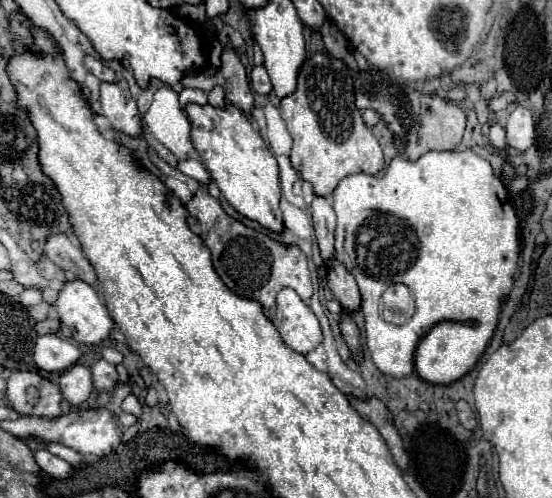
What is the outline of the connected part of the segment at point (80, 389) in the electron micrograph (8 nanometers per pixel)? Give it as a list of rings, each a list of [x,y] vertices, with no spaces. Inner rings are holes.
[[[76,363],[70,369],[66,369],[60,375],[60,381],[58,383],[60,383],[62,395],[74,407],[80,407],[90,397],[92,387],[94,387],[92,385],[92,371],[90,371],[90,367],[80,365],[80,363]]]

